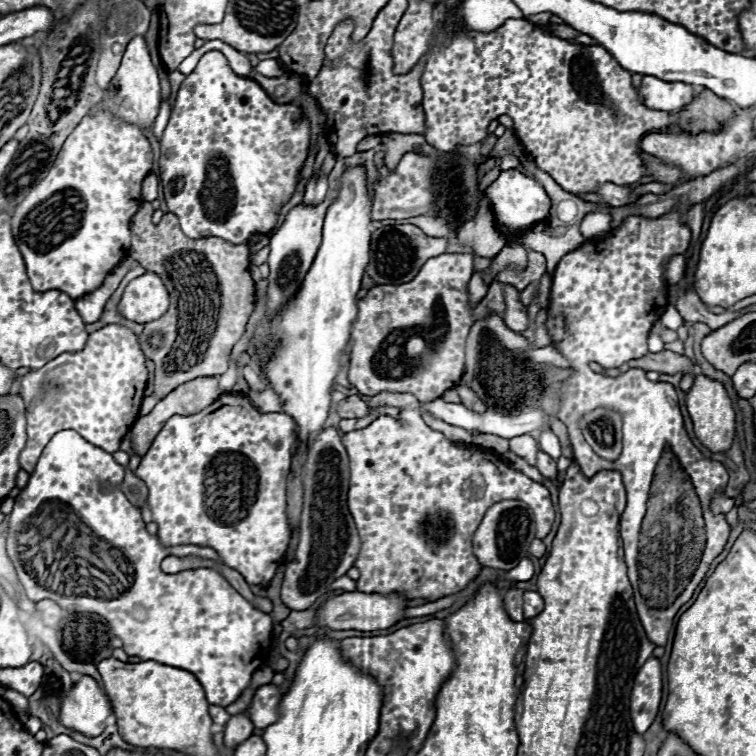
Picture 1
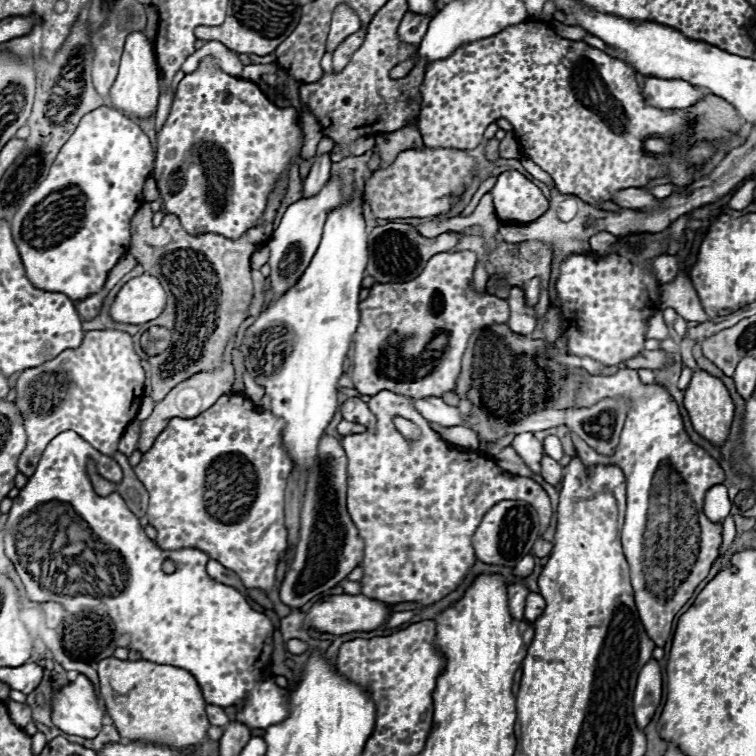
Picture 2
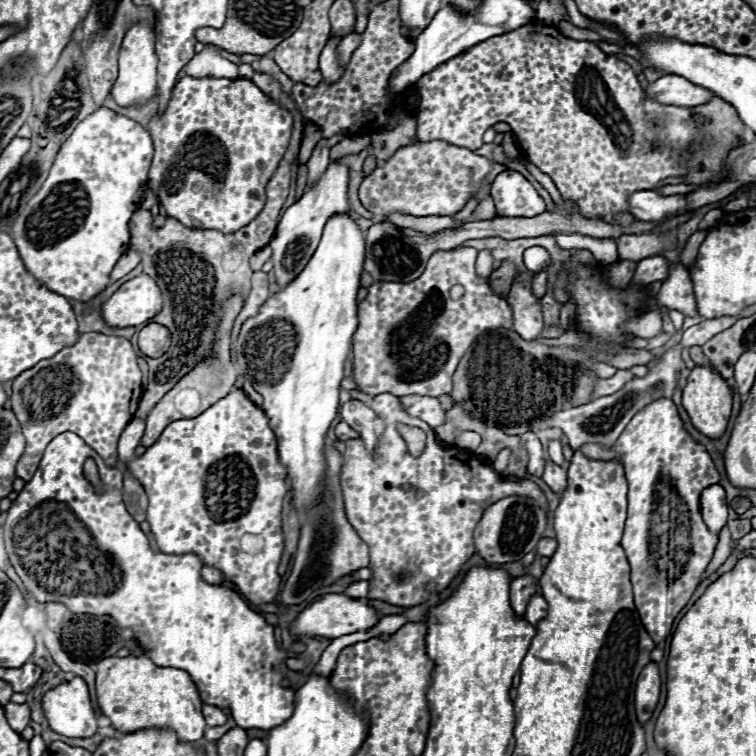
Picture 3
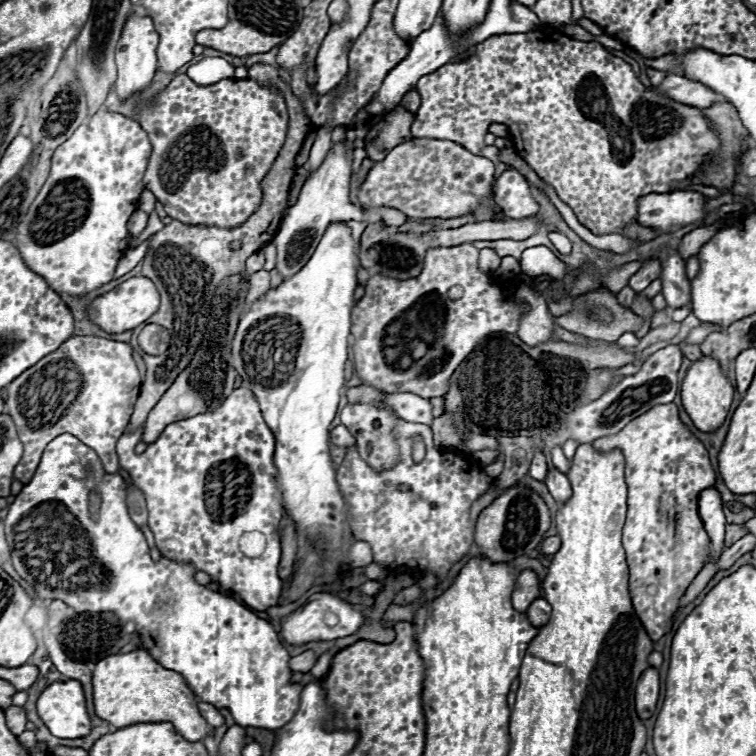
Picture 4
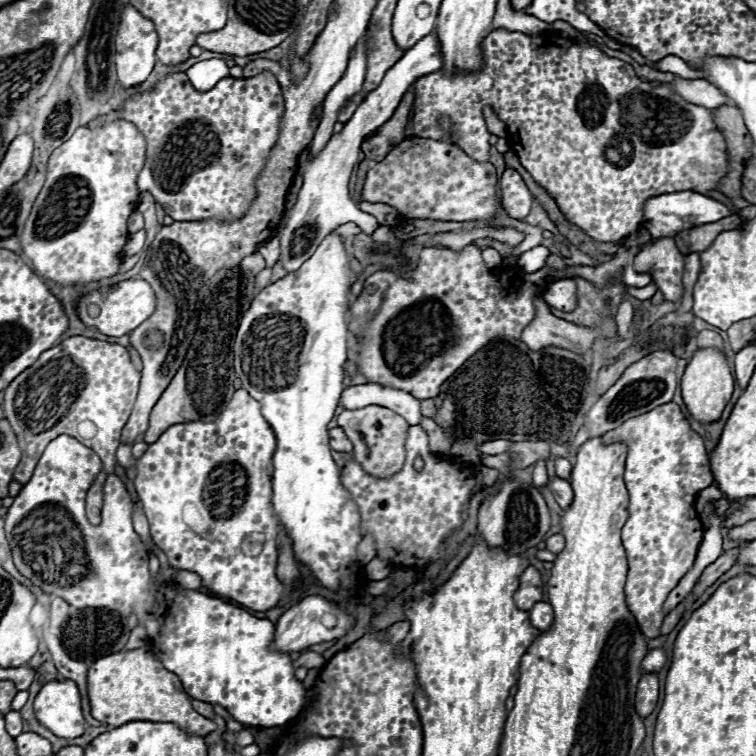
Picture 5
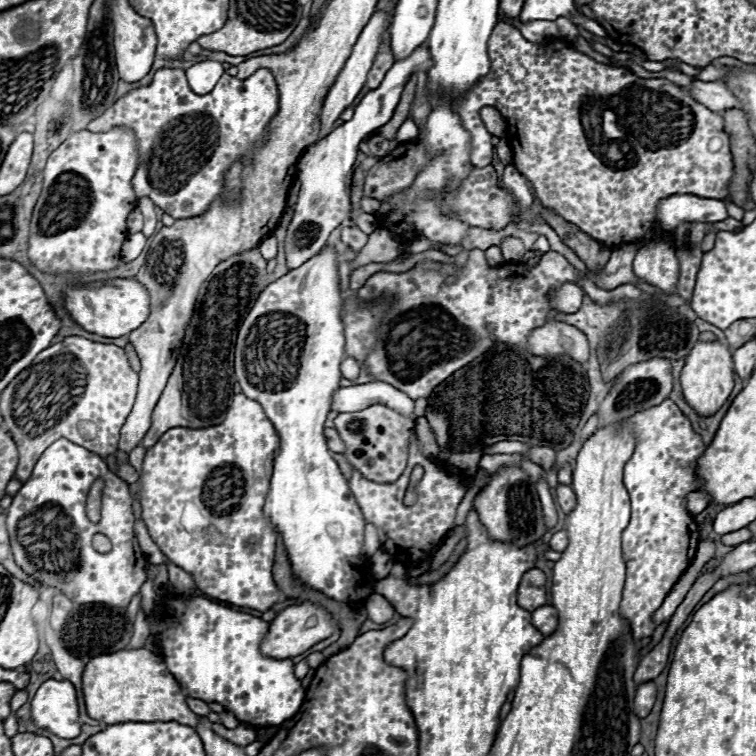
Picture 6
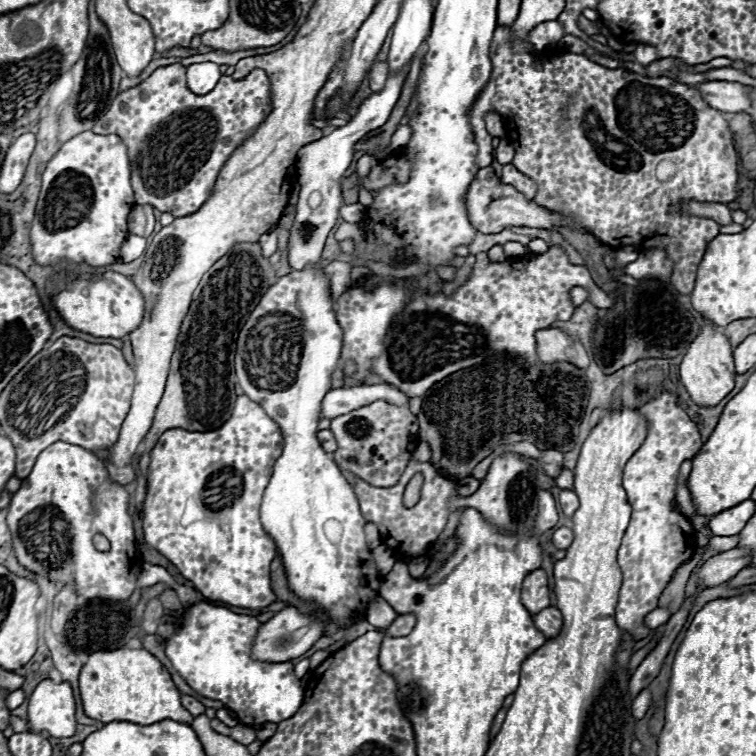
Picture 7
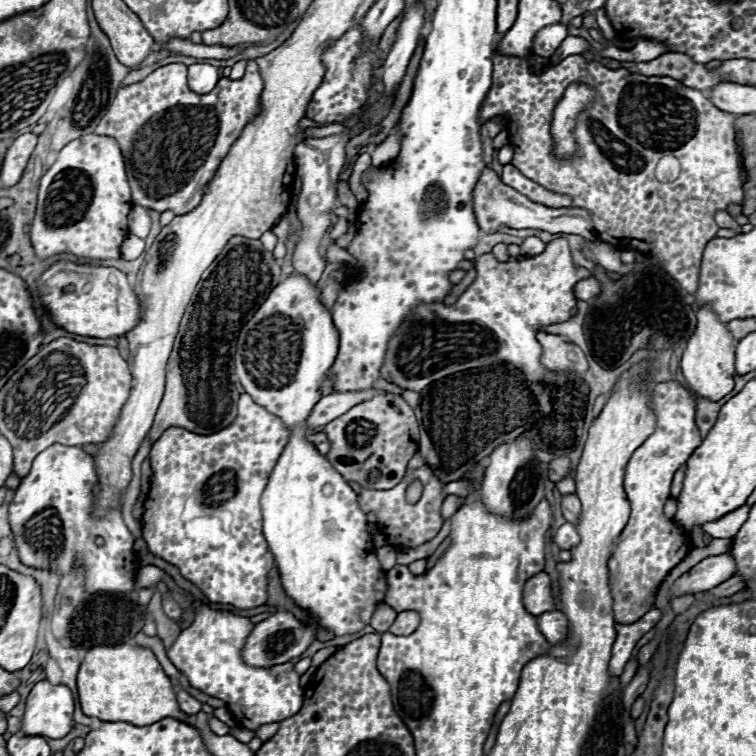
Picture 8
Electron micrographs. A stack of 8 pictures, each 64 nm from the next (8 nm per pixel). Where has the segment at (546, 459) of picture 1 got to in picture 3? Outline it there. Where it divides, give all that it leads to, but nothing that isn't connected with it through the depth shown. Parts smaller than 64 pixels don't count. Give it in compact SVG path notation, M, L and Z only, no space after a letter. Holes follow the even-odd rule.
M546 460L542 480L544 480L556 494L562 494L564 488L566 488L566 472L564 472L558 464L554 464L554 462L550 462L550 460Z

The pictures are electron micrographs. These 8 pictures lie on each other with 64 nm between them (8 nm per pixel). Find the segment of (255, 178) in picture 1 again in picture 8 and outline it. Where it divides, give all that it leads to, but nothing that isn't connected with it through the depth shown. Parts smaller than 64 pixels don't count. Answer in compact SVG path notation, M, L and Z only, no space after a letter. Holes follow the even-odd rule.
M254 62L248 64L244 78L240 80L220 78L218 86L210 94L196 94L188 88L184 64L168 64L154 70L142 82L120 88L110 110L96 126L96 134L114 136L116 142L120 144L134 204L158 212L172 210L176 216L180 216L198 206L222 158L228 154L230 146L238 140L244 126L260 114L262 90L264 90L264 80Z

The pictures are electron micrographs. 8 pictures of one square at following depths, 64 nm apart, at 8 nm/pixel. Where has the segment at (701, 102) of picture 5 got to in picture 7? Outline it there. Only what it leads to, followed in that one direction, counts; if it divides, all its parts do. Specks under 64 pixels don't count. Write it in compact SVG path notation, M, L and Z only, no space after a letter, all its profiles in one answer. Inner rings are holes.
M704 82L702 86L696 86L696 90L710 108L720 112L744 112L750 108L748 92L738 82Z

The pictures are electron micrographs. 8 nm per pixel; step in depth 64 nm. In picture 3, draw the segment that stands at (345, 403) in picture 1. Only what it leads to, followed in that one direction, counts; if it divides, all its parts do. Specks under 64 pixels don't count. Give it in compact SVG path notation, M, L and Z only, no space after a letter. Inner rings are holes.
M348 400L340 406L340 416L344 422L348 422L354 430L360 432L360 438L368 444L366 448L372 450L378 442L380 434L384 432L384 422L378 418L364 402L360 400Z

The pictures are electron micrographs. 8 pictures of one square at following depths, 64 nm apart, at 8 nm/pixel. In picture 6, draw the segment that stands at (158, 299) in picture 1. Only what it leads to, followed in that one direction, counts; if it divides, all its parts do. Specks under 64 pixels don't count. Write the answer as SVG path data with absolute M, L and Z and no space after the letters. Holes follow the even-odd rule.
M114 278L98 288L74 288L64 296L64 306L84 330L106 336L120 338L136 330L150 316L150 294L134 278Z

